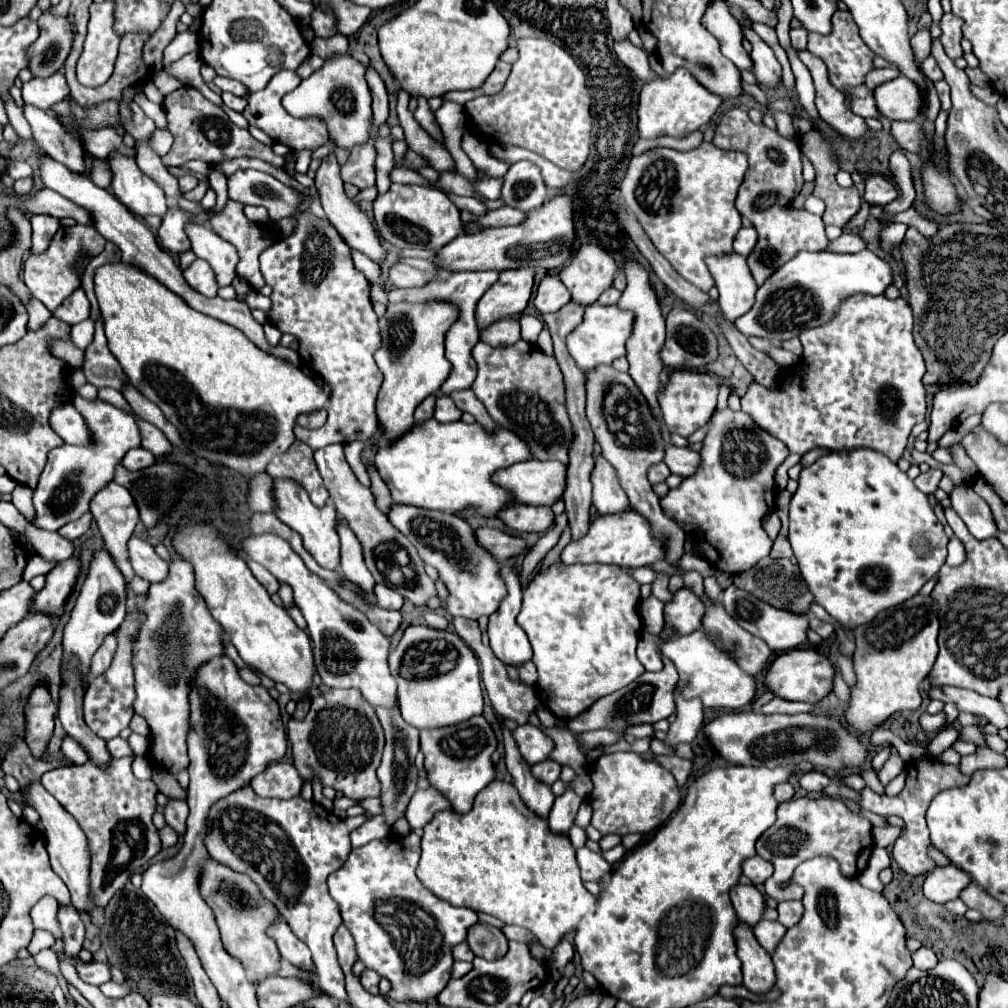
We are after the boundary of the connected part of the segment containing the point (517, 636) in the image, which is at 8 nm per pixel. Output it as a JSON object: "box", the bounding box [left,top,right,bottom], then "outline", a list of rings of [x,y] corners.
{"box":[488,560,532,668],"outline":[[[512,560],[502,566],[502,576],[508,588],[508,596],[500,602],[498,610],[488,620],[488,638],[492,652],[502,660],[504,666],[520,668],[524,662],[532,660],[532,648],[524,636],[524,630],[516,624],[516,616],[522,604],[522,586]]]}

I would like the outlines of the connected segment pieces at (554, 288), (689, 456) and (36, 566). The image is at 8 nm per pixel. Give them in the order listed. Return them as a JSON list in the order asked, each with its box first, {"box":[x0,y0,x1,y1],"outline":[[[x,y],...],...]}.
[{"box":[534,276,570,314],"outline":[[[546,276],[540,282],[534,304],[542,314],[558,312],[568,302],[570,302],[570,292],[568,292],[568,288],[564,288],[564,284],[560,282],[558,276]]]},{"box":[664,446,700,476],"outline":[[[666,446],[664,462],[670,468],[672,474],[678,476],[692,476],[700,466],[700,452],[694,452],[690,448],[678,448],[678,446]]]},{"box":[24,554,56,582],"outline":[[[32,554],[30,558],[28,558],[28,566],[26,566],[26,572],[24,572],[24,580],[26,582],[30,582],[34,576],[38,576],[38,574],[48,574],[52,568],[54,568],[56,564],[52,562],[44,562],[44,558],[42,556],[38,556],[38,554]]]}]

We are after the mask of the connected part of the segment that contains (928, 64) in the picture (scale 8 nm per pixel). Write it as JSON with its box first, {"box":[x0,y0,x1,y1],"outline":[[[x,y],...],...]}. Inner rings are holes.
{"box":[922,56,942,82],"outline":[[[928,56],[928,58],[922,62],[922,70],[924,70],[926,78],[930,78],[932,82],[942,80],[942,72],[940,72],[940,68],[938,68],[938,64],[936,64],[936,60],[934,60],[932,56]]]}

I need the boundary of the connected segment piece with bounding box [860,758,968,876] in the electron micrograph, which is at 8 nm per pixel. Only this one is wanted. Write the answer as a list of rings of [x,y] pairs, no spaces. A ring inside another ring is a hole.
[[[922,758],[922,760],[914,760],[914,762],[908,762],[906,764],[908,768],[908,778],[906,778],[906,788],[898,794],[898,796],[880,796],[876,792],[872,792],[868,786],[860,792],[860,804],[864,810],[872,810],[874,814],[884,814],[884,816],[890,816],[890,814],[896,814],[904,820],[904,828],[902,828],[902,834],[900,838],[894,842],[894,848],[892,848],[892,858],[896,860],[896,864],[912,874],[912,876],[920,876],[920,874],[928,874],[936,864],[928,858],[926,850],[930,846],[930,836],[928,836],[928,826],[926,826],[926,810],[932,802],[932,798],[936,794],[940,794],[942,790],[946,788],[952,788],[950,784],[968,784],[968,776],[964,776],[958,766],[948,766],[948,764],[940,764],[940,762],[934,762],[930,758]]]

